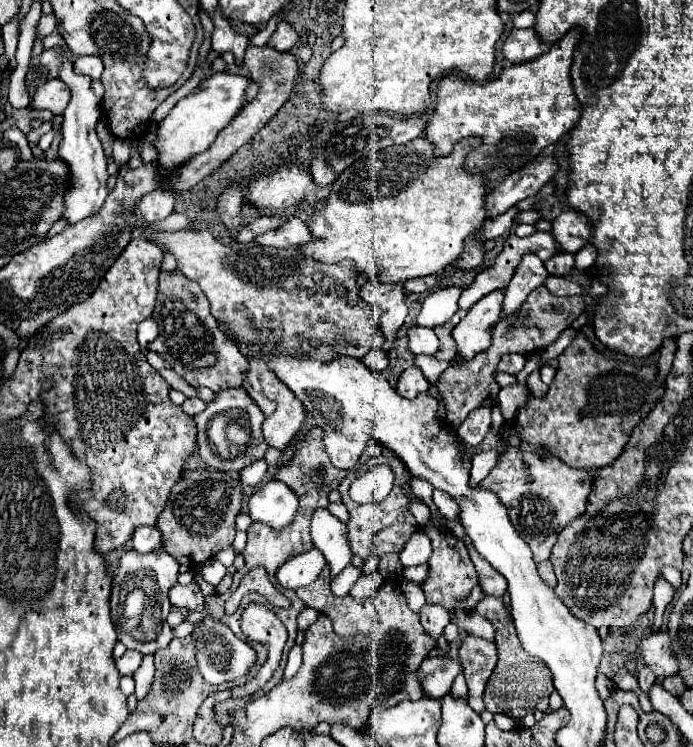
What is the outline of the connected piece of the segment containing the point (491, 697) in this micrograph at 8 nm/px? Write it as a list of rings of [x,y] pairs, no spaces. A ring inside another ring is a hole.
[[[485,595],[483,601],[477,603],[475,611],[481,613],[483,617],[487,617],[495,625],[495,645],[497,645],[497,651],[499,651],[497,667],[495,667],[493,675],[489,677],[487,689],[485,689],[485,695],[483,695],[487,711],[503,713],[503,715],[513,717],[513,719],[523,719],[525,715],[535,713],[535,711],[547,711],[549,709],[549,695],[553,691],[551,671],[541,659],[531,657],[523,651],[503,601],[499,597]]]

